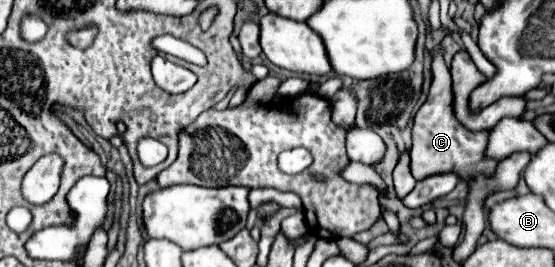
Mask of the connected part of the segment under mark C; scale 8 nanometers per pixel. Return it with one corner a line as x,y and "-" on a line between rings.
439,50
433,56
431,64
433,84
425,104
419,108
413,120
413,146
411,146
411,172
415,180
423,180
423,176
433,176
439,172
457,172
463,180
471,174
485,172
491,174
497,166
495,160
485,160
485,140
489,132
469,132
463,128
453,116
453,90
451,90
451,74
443,62
443,52

